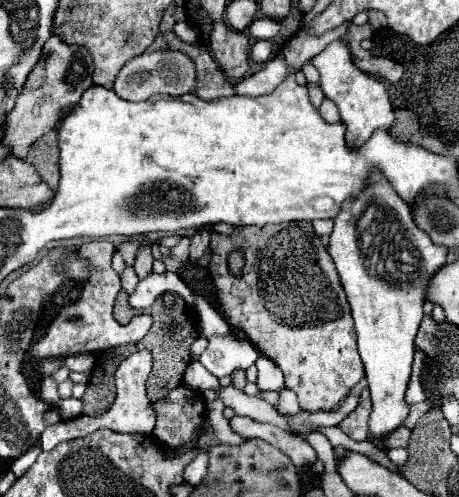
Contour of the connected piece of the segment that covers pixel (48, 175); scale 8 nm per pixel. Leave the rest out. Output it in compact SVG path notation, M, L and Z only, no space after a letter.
M52 129L50 133L46 133L44 137L40 137L32 149L28 151L26 161L36 169L36 173L40 175L40 179L50 187L56 189L58 187L58 147L56 147L56 129Z

